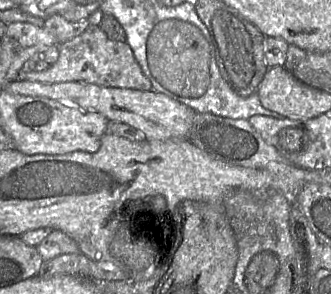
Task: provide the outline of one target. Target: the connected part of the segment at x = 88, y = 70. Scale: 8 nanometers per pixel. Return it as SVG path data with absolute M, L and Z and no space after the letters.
M90 25L82 34L59 44L58 61L46 70L31 71L24 67L17 80L42 83L86 82L102 87L152 90L151 81L144 75L131 47L126 42L110 39L100 26Z

